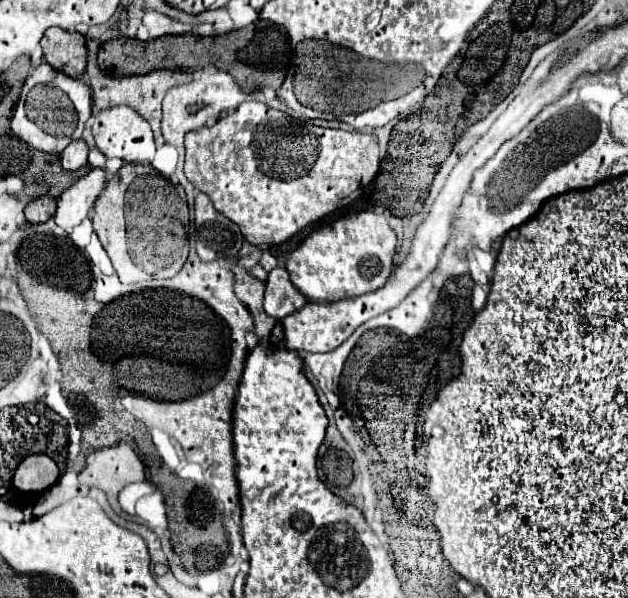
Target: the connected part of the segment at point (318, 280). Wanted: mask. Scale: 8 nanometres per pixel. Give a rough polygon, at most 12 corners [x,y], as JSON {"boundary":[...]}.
{"boundary":[[381,212],[311,232],[285,268],[309,300],[381,288],[395,232]]}

